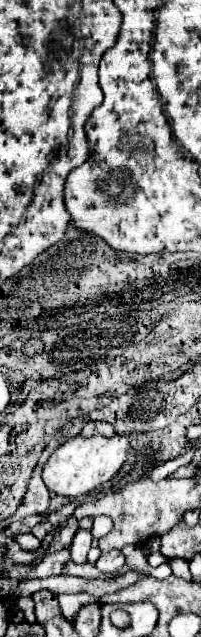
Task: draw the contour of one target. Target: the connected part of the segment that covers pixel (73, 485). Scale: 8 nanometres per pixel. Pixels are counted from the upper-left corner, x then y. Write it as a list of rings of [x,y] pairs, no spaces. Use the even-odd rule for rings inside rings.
[[[77,435],[69,441],[65,441],[63,445],[59,445],[51,453],[47,463],[43,465],[43,483],[55,495],[65,495],[65,497],[85,495],[85,493],[93,491],[95,487],[103,485],[105,481],[109,481],[119,471],[119,467],[127,459],[127,449],[131,443],[133,443],[133,439],[127,435],[113,435],[109,439],[103,435],[95,435],[89,439]]]

